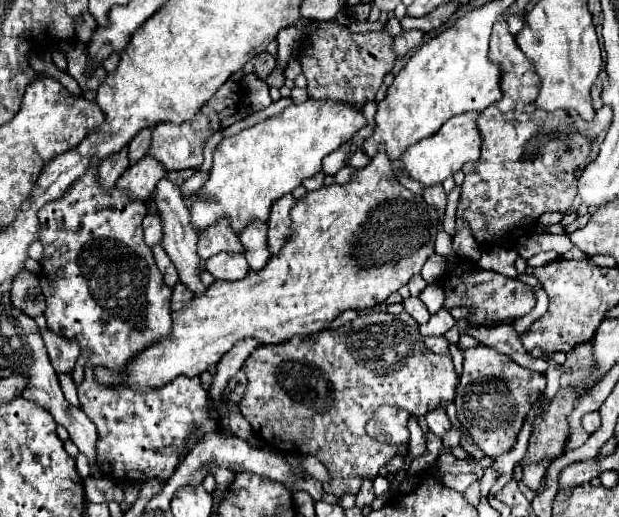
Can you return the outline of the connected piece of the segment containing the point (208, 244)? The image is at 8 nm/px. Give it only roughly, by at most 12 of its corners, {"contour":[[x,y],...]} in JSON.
{"contour":[[227,217],[199,231],[201,259],[221,251],[245,255]]}

